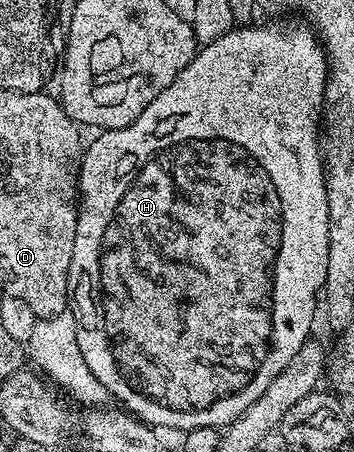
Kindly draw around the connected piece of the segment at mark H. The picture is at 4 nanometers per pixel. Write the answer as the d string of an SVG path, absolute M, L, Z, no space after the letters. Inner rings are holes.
M294 23L290 28L286 27L254 27L255 25L238 25L234 30L224 33L224 37L220 37L220 41L212 41L205 44L195 54L192 62L182 70L176 77L176 81L172 81L172 85L168 85L168 89L164 89L164 93L160 93L152 102L144 109L144 113L140 113L140 117L136 117L136 121L127 127L121 127L118 131L102 131L94 140L89 140L88 146L82 153L82 168L78 174L78 220L76 221L76 245L72 245L72 265L70 266L70 294L72 300L72 310L74 319L78 322L76 329L76 345L80 345L80 353L84 353L84 361L88 361L88 369L92 369L92 373L96 377L96 381L100 381L100 385L104 385L104 389L108 389L110 399L116 401L119 399L121 406L125 408L129 414L137 416L142 422L149 424L155 429L163 429L162 427L175 427L179 433L194 431L197 427L213 427L215 429L225 429L230 424L244 414L250 405L256 402L261 395L268 389L268 385L272 385L272 381L276 381L276 377L280 377L284 373L284 369L288 369L290 364L298 358L300 349L306 344L306 340L311 338L312 331L310 326L314 323L314 310L319 310L320 296L323 294L326 285L326 274L328 273L328 193L326 192L326 169L324 166L324 147L320 142L320 116L324 111L324 100L326 97L326 80L328 78L328 60L325 51L322 50L321 42L313 30L309 26ZM186 137L196 137L194 145L188 143L176 143L184 141ZM174 147L180 147L178 155L174 157ZM150 155L156 157L158 161L154 163L162 163L166 169L146 169L146 167L154 167L154 163L150 161Z

